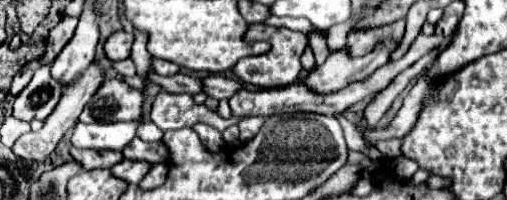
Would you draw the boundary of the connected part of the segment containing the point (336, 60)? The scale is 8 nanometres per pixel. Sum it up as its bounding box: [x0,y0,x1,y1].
[303,43,399,95]

